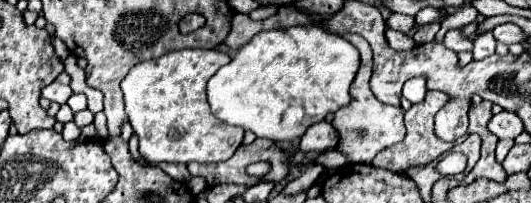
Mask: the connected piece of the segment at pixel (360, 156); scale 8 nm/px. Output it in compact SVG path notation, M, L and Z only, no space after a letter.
M344 34L346 40L350 40L358 52L360 52L360 68L356 72L356 78L350 86L350 102L348 106L340 108L334 114L334 128L340 134L340 152L344 152L352 162L360 162L360 164L370 164L372 158L386 146L392 146L396 142L400 142L406 134L404 128L404 110L400 106L388 106L380 100L376 100L376 96L370 90L370 76L372 76L372 52L370 52L370 44L360 36L360 34Z

